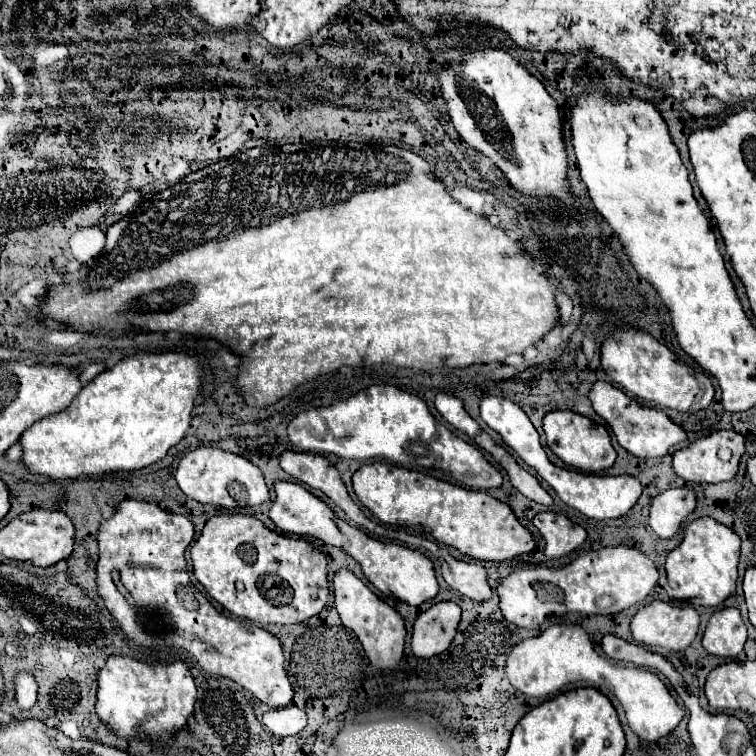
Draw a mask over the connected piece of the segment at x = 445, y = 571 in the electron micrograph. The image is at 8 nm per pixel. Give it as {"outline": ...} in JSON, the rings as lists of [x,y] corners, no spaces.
{"outline":[[[436,545],[430,547],[430,551],[436,559],[440,559],[442,577],[454,591],[460,591],[474,601],[486,601],[492,597],[490,585],[486,581],[486,569],[482,567],[482,563],[458,561],[446,549],[440,549]]]}

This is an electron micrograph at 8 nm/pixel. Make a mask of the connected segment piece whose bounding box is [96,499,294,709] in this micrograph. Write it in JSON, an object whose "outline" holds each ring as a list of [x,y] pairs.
{"outline":[[[124,499],[96,533],[100,551],[96,583],[106,609],[136,645],[148,649],[160,649],[160,643],[162,647],[178,647],[194,655],[204,671],[232,679],[264,705],[272,709],[290,705],[294,689],[284,671],[280,641],[250,621],[224,617],[192,585],[184,559],[192,537],[194,525],[188,517],[168,513],[156,503]]]}

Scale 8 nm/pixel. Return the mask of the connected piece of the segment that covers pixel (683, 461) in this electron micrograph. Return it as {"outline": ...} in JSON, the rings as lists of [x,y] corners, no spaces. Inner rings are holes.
{"outline":[[[714,431],[694,443],[690,443],[684,449],[678,449],[674,453],[674,471],[684,481],[694,483],[722,483],[730,481],[738,473],[740,457],[744,455],[744,437],[736,431]]]}

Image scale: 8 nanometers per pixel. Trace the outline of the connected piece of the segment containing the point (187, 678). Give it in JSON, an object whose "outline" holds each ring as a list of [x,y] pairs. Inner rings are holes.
{"outline":[[[114,655],[98,673],[96,715],[120,739],[130,739],[130,735],[134,735],[134,727],[140,723],[144,723],[146,731],[158,737],[170,733],[170,729],[178,731],[186,727],[188,719],[194,715],[194,705],[196,683],[182,661],[168,667],[150,667],[146,663],[134,661],[132,657]],[[152,713],[160,715],[148,719]]]}

